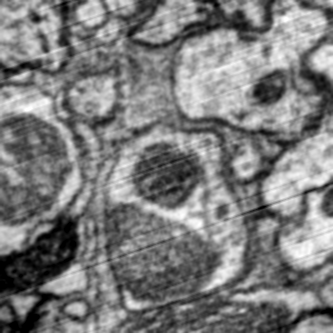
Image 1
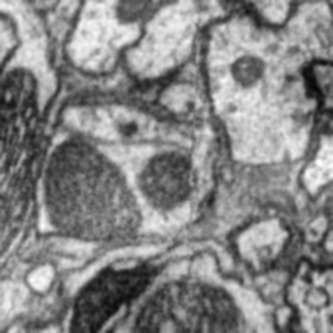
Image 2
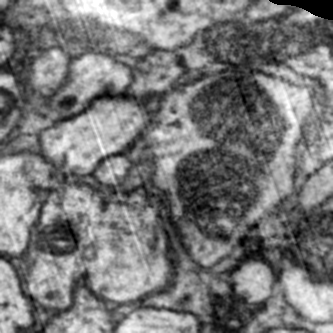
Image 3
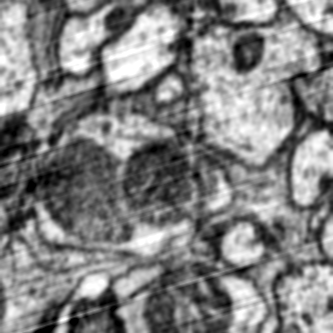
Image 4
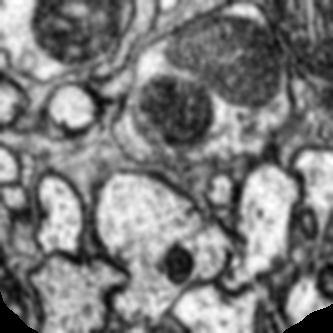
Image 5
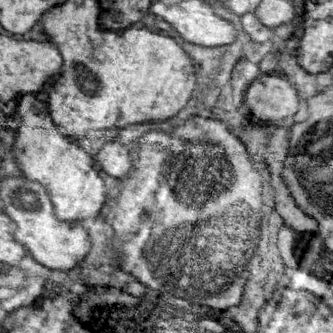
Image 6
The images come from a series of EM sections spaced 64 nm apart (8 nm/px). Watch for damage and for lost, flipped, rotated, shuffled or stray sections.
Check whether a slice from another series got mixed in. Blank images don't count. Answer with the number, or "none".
none

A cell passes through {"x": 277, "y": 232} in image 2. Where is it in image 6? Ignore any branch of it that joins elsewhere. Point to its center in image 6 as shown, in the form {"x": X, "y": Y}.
{"x": 271, "y": 98}

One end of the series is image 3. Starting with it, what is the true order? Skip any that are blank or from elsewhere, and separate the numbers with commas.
3, 4, 5, 6, 1, 2

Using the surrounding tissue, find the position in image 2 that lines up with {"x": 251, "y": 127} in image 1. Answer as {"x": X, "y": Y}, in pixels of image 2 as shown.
{"x": 209, "y": 92}

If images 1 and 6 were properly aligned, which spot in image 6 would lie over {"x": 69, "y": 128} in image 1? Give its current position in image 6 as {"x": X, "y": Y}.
{"x": 292, "y": 126}

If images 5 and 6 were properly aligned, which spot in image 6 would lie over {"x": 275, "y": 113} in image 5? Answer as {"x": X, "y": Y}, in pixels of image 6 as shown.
{"x": 135, "y": 252}

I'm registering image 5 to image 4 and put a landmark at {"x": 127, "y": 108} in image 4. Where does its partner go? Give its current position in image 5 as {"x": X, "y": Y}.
{"x": 245, "y": 150}

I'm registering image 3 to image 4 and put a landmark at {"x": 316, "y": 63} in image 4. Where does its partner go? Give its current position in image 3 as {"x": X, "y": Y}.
{"x": 53, "y": 309}

